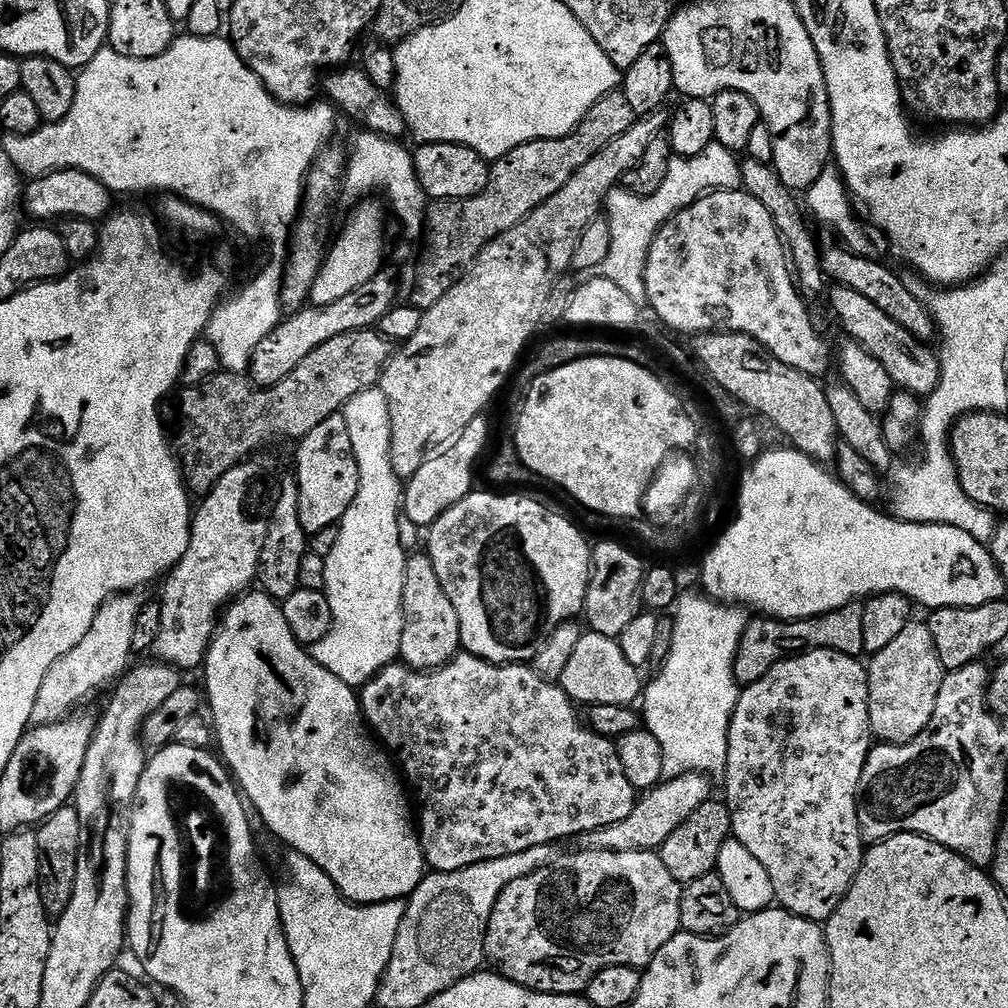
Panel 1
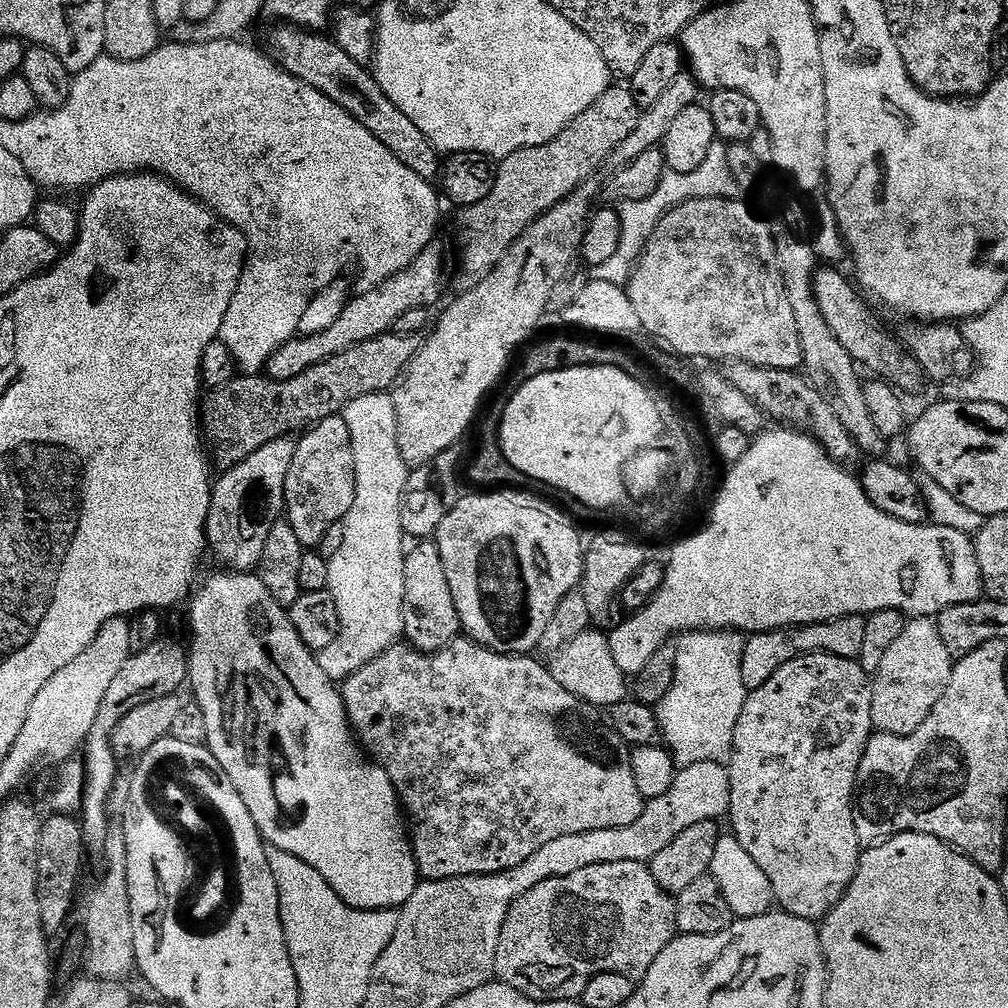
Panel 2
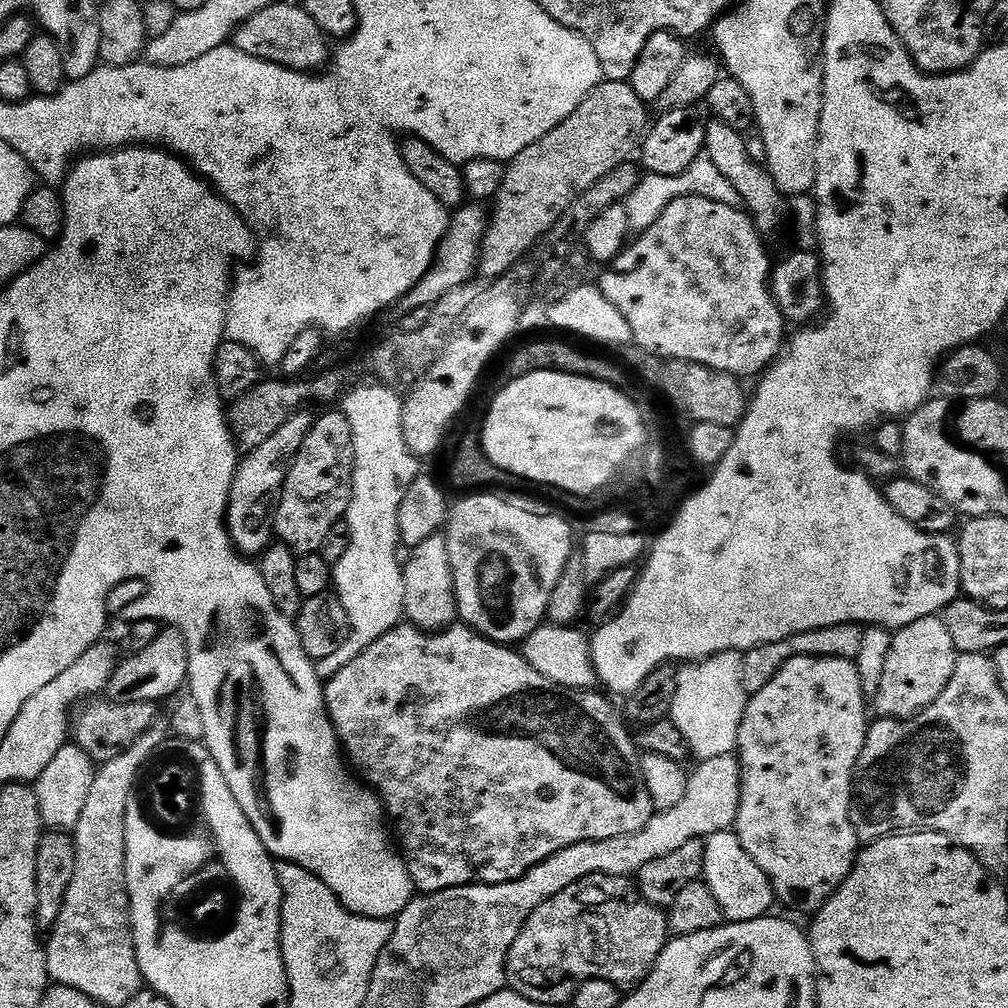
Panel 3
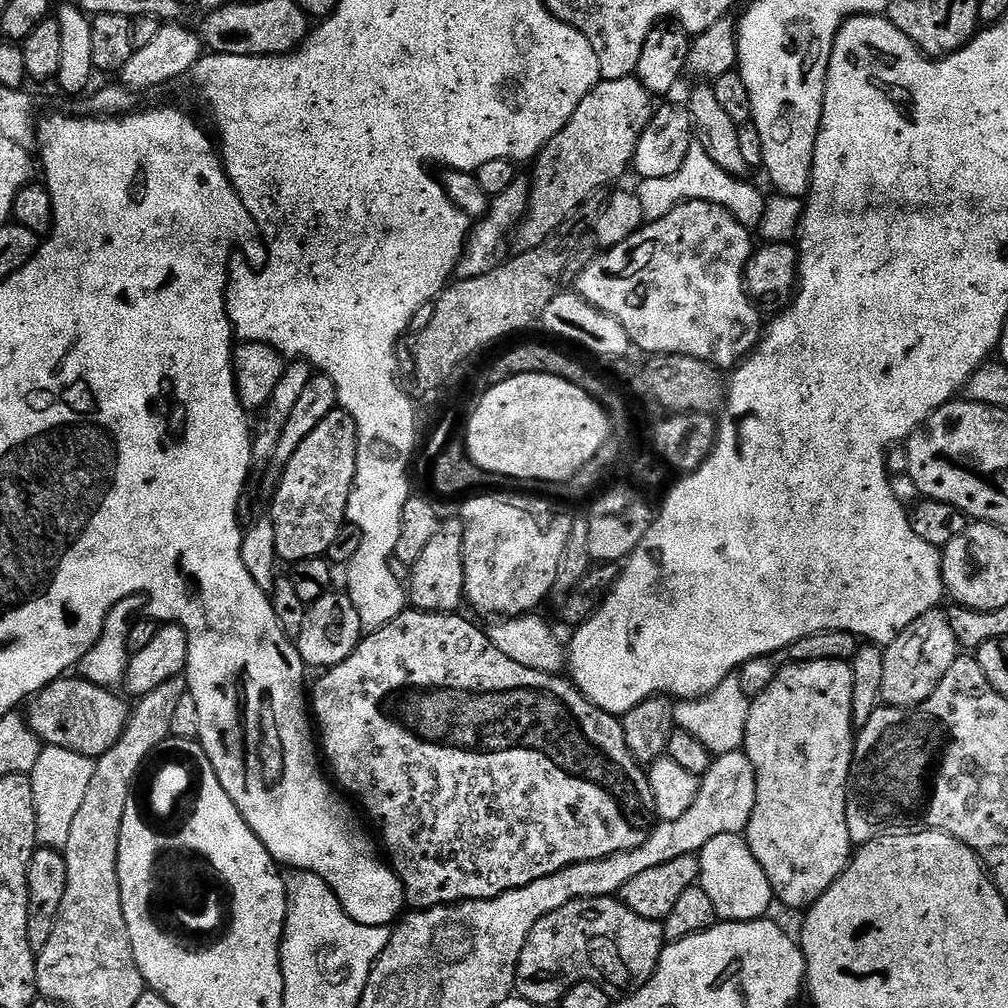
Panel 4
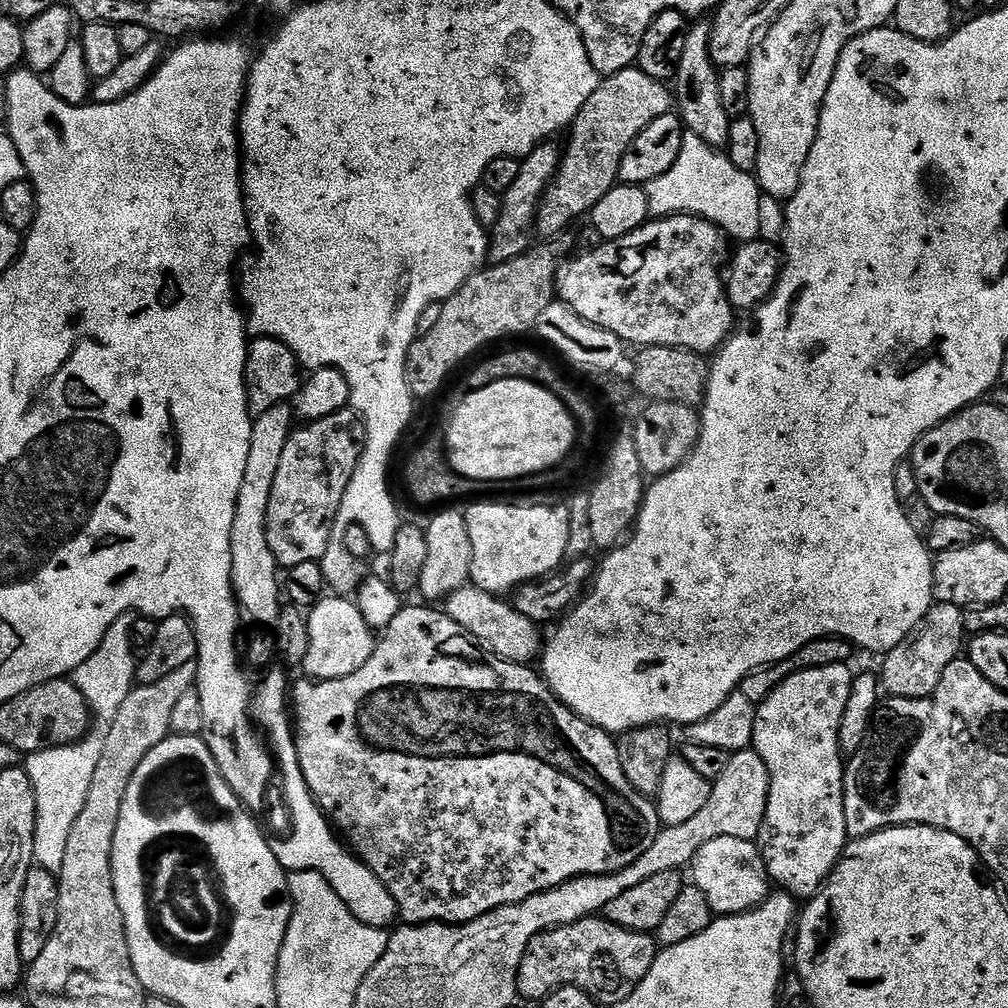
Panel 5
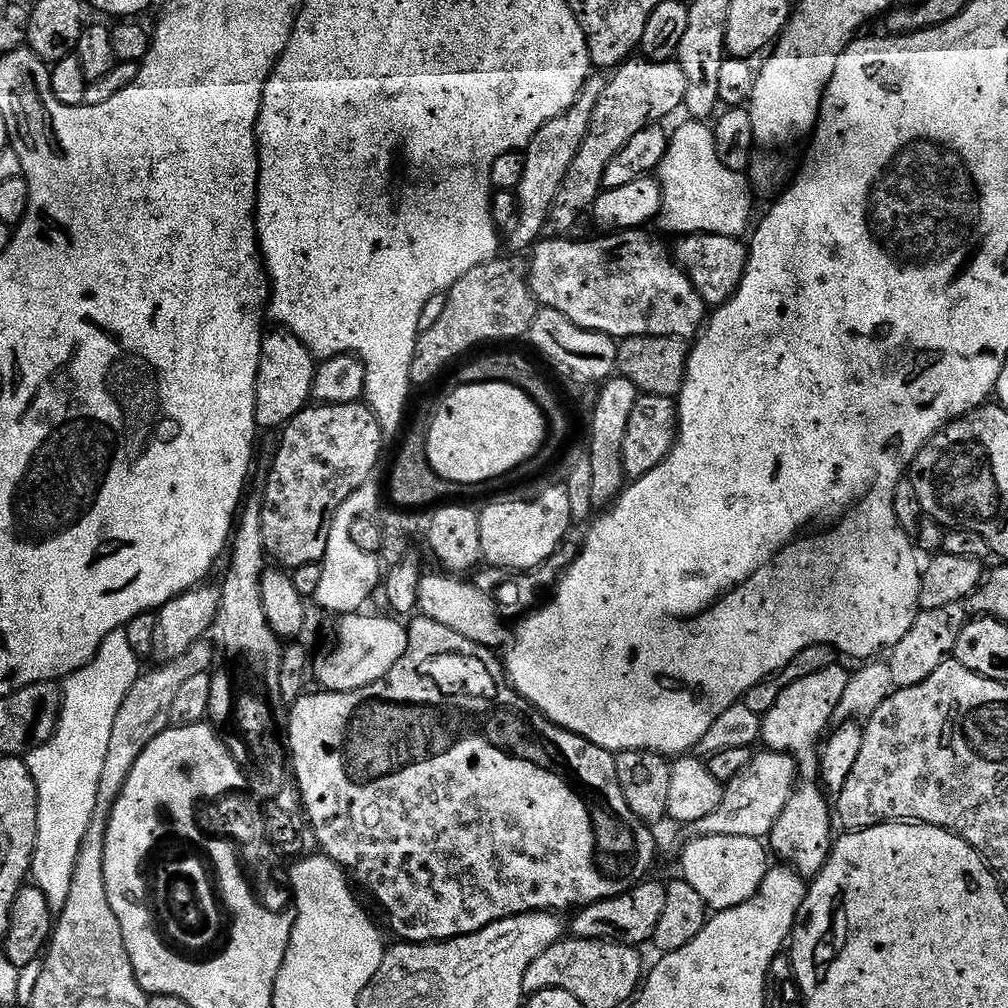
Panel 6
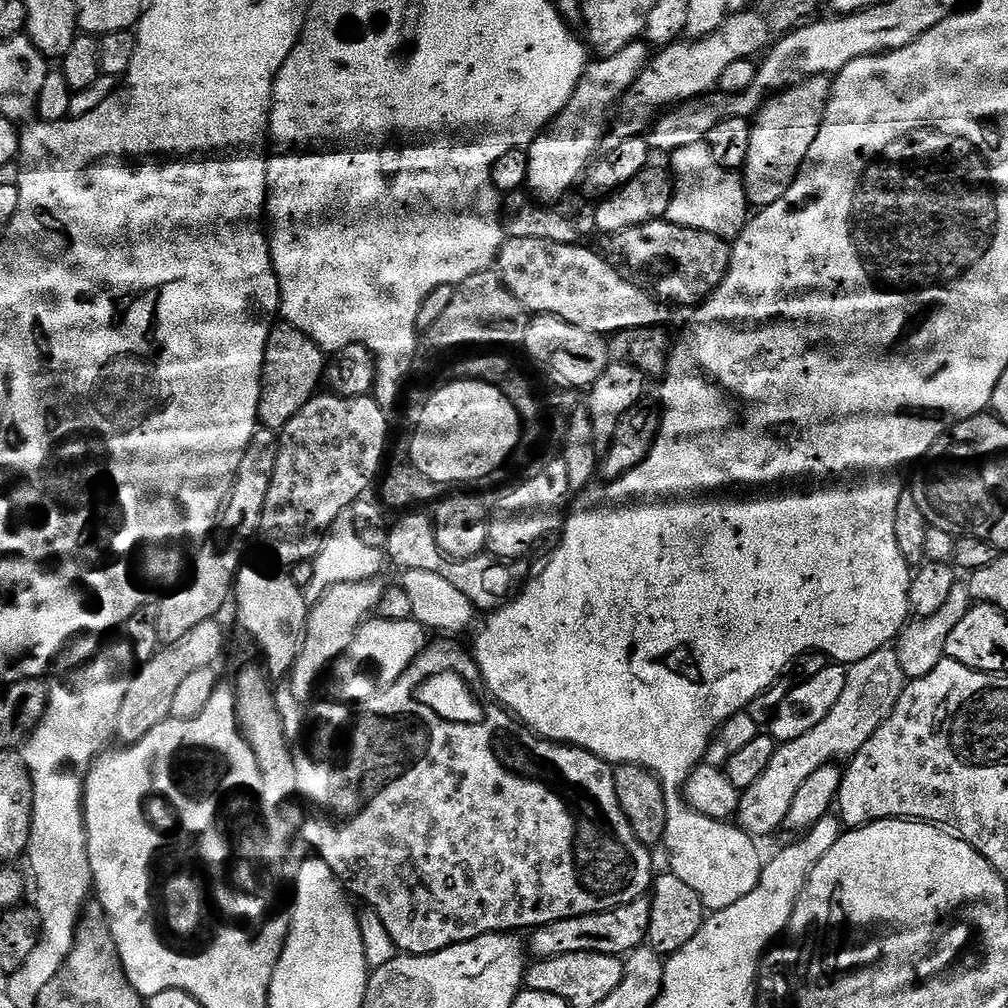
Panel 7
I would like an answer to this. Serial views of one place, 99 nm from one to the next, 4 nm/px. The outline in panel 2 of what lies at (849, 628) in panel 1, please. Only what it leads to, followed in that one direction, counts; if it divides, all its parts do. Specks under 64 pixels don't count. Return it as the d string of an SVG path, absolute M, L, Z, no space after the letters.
M843 616L837 620L827 620L821 624L805 624L795 628L776 628L772 632L753 632L745 639L742 654L742 682L751 690L770 682L786 662L799 656L809 656L815 652L830 654L847 660L859 660L866 634L865 617Z

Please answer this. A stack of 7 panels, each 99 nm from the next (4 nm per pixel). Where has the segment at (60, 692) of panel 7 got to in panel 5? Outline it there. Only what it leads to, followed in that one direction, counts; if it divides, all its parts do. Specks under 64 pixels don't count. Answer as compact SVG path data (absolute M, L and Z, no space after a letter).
M135 612L122 614L114 622L114 626L106 630L106 638L102 638L98 650L94 650L94 654L90 654L90 658L86 658L86 662L82 662L82 666L71 673L72 683L78 686L78 690L86 698L88 711L92 714L88 735L77 744L47 748L27 757L28 777L34 786L36 799L35 863L53 874L62 870L62 861L66 859L66 842L78 814L82 814L82 806L86 806L86 794L90 794L90 781L98 767L98 758L102 758L106 734L110 734L110 726L114 718L118 718L122 702L126 702L137 683L138 656L130 642L130 630L134 630L136 619L138 616Z

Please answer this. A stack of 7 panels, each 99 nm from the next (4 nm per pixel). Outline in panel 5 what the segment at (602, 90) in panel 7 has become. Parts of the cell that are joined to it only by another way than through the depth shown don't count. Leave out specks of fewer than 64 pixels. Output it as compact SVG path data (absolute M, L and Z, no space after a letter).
M545 142L537 146L528 156L520 160L518 178L510 190L502 193L502 210L500 220L490 232L490 243L488 245L488 260L492 264L510 262L510 258L518 258L522 253L528 251L533 243L533 228L536 223L536 212L540 209L540 200L544 197L544 191L552 184L556 177L556 171L560 168L562 155L561 145L556 142Z

